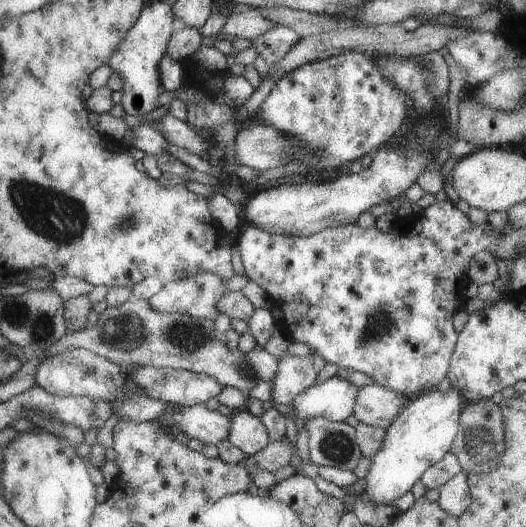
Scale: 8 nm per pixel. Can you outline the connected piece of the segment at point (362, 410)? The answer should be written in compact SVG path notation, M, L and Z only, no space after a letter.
M368 385L359 389L354 415L361 423L387 430L407 404L407 398L392 388Z

